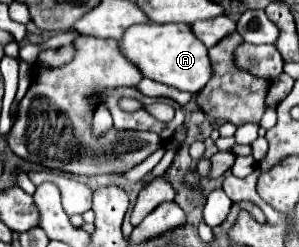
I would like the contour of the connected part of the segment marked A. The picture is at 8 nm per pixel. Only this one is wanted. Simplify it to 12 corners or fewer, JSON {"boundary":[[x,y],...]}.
{"boundary":[[133,24],[119,50],[151,78],[199,92],[207,48],[189,24]]}

